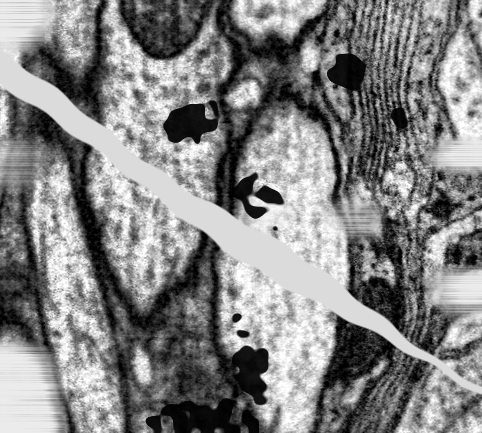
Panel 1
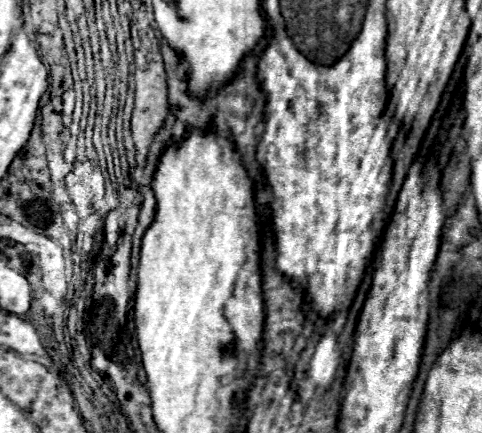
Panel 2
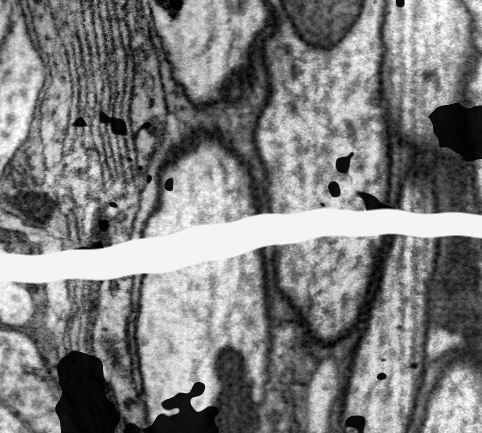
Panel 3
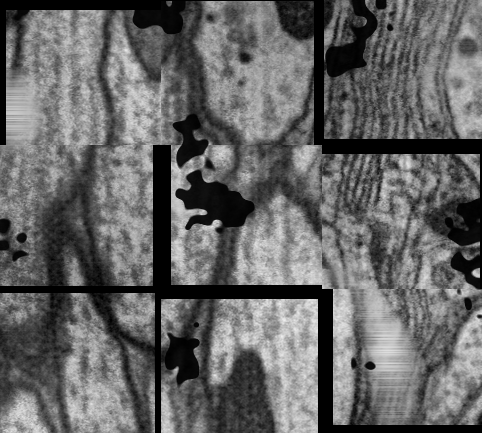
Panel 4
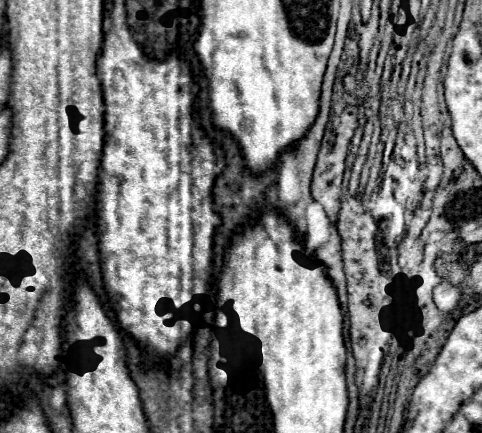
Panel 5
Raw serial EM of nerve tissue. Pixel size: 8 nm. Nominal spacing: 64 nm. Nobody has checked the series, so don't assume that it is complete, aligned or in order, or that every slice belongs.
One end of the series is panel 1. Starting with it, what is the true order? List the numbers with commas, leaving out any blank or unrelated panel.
1, 2, 3, 4, 5

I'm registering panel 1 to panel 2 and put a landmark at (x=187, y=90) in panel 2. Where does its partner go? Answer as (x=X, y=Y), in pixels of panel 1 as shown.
(x=300, y=79)

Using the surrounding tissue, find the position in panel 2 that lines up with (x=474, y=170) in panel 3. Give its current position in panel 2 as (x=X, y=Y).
(x=475, y=181)

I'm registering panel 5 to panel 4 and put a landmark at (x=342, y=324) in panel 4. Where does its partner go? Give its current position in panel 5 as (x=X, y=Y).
(x=330, y=333)

